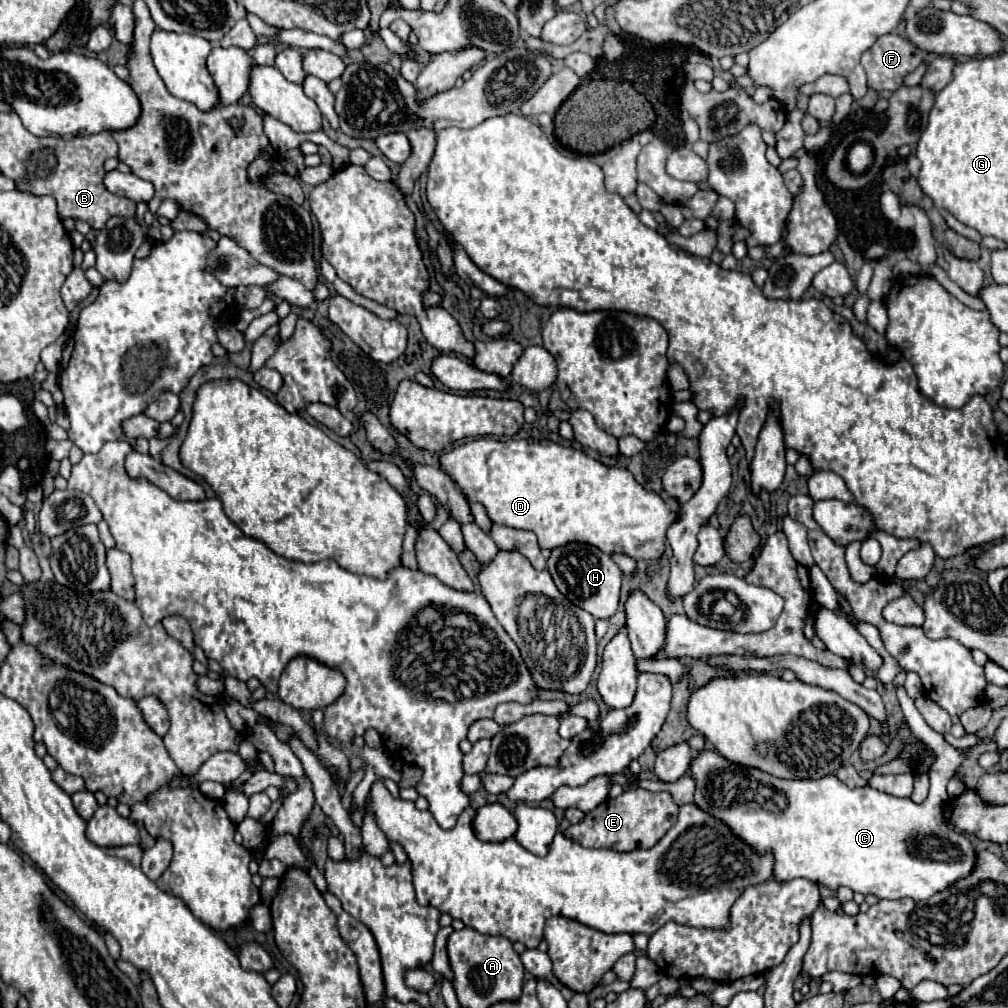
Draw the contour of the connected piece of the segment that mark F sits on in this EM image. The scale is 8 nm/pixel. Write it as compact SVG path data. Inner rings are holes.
M898 34L880 36L872 48L862 54L862 66L868 74L868 88L898 90L904 78L918 68L924 52Z

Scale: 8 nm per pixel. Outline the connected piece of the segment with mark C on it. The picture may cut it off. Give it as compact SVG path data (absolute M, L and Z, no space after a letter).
M900 686L896 690L900 708L908 726L912 728L914 736L928 744L934 754L936 762L930 770L930 794L924 802L916 804L910 798L896 798L886 792L866 788L848 788L842 784L834 774L824 776L820 780L782 780L774 778L762 770L732 764L722 758L718 752L706 750L698 754L692 762L692 776L696 780L696 794L694 802L708 810L714 818L728 822L732 832L738 838L744 838L754 850L772 848L776 856L774 878L776 880L792 880L792 878L808 878L816 884L824 884L832 890L840 886L848 886L860 894L874 894L876 898L912 898L912 900L928 900L930 896L950 888L954 882L972 874L976 866L976 848L972 846L970 838L958 832L940 812L944 812L944 804L950 800L946 794L946 784L954 776L956 768L966 760L970 748L954 748L944 740L942 734L934 732L916 710L914 700L906 694Z

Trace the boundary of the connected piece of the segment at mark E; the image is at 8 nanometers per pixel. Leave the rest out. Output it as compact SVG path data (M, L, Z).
M642 788L626 790L618 798L608 798L594 810L586 812L584 820L572 824L564 836L580 842L584 848L608 848L616 852L632 852L652 848L678 820L678 804L670 792L650 792Z

